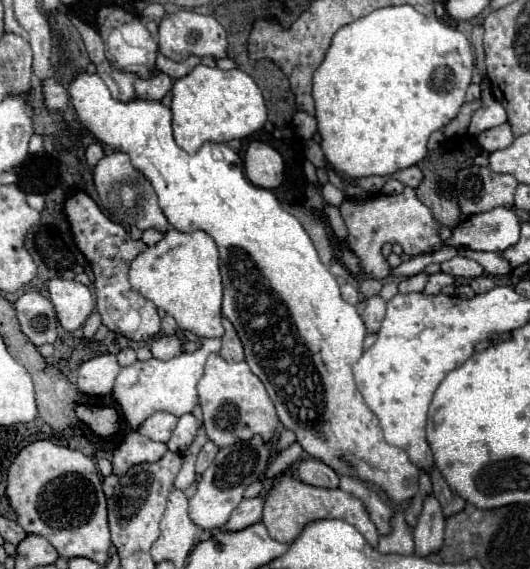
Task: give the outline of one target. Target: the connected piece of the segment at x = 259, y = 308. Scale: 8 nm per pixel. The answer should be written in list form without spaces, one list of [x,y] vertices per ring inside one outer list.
[[[88,73],[78,75],[70,83],[70,97],[80,121],[98,141],[130,155],[134,167],[152,183],[160,207],[174,229],[184,233],[202,229],[216,241],[224,285],[222,313],[236,327],[244,345],[246,363],[264,383],[282,425],[296,433],[304,451],[330,465],[338,475],[376,483],[394,503],[412,499],[418,489],[418,467],[404,449],[384,441],[378,417],[366,407],[352,375],[352,363],[362,355],[366,327],[356,307],[340,297],[336,277],[320,263],[308,233],[296,219],[298,205],[280,202],[271,190],[252,185],[246,179],[242,159],[224,143],[204,143],[194,155],[180,149],[172,137],[172,113],[160,101],[114,101],[104,81]]]

